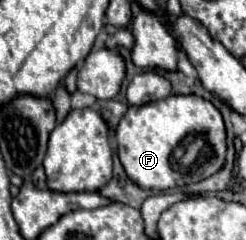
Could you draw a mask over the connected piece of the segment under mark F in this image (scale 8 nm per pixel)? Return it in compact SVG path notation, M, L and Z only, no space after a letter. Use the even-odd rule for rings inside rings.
M143 71L143 73L135 75L127 87L127 101L131 103L131 107L127 109L127 113L123 115L123 119L117 125L117 153L125 167L125 173L139 187L165 191L165 189L173 189L173 187L183 187L191 181L195 181L195 183L203 181L203 179L215 175L217 171L221 171L221 167L225 165L225 155L227 155L227 133L225 133L223 117L211 101L207 101L199 95L175 95L175 93L171 95L171 83L159 71ZM177 147L183 147L181 161L177 161L173 157Z

